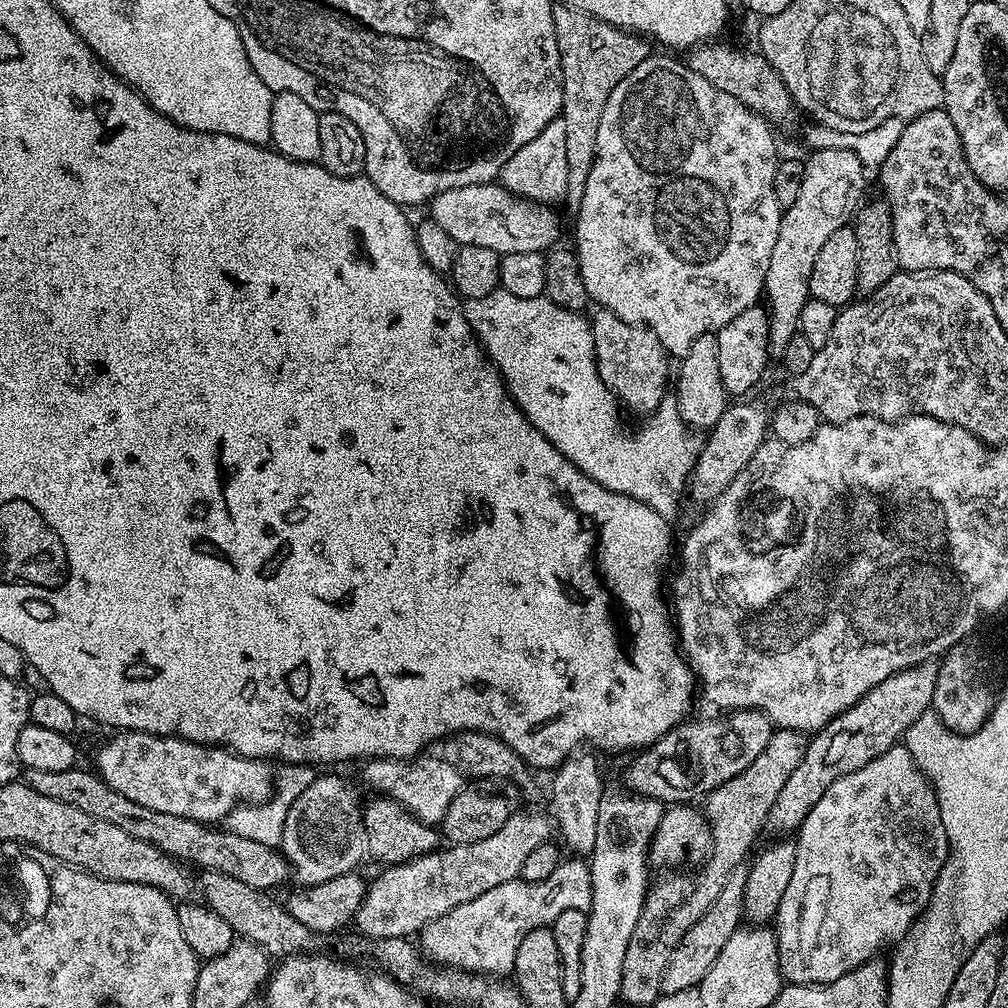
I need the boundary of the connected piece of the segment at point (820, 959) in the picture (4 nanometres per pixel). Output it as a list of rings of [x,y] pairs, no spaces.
[[[903,746],[886,750],[886,754],[862,766],[862,770],[854,770],[835,780],[830,790],[826,790],[826,794],[822,794],[822,798],[814,802],[810,814],[806,814],[806,818],[800,823],[794,839],[796,841],[794,874],[786,886],[786,894],[782,894],[782,902],[776,911],[774,924],[780,975],[788,984],[829,984],[842,978],[850,970],[862,966],[866,961],[877,959],[881,955],[880,951],[883,950],[884,944],[895,945],[912,929],[913,924],[920,919],[924,909],[927,908],[928,900],[932,896],[932,885],[936,882],[944,857],[948,855],[948,839],[938,810],[936,791],[932,789],[924,771],[914,762],[910,750]]]

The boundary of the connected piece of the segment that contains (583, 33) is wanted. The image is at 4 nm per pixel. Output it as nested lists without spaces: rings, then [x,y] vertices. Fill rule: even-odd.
[[[562,2],[553,3],[552,13],[560,65],[564,71],[564,101],[559,119],[566,122],[566,162],[570,166],[563,203],[568,204],[569,213],[575,214],[582,206],[582,190],[586,190],[590,166],[594,166],[602,110],[606,110],[606,102],[610,102],[614,86],[618,86],[618,82],[622,82],[634,66],[642,66],[644,59],[650,55],[650,48],[645,37],[625,32],[623,28],[616,28]]]

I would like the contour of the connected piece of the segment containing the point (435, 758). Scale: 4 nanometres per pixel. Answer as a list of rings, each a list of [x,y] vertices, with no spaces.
[[[421,754],[411,760],[386,760],[377,758],[367,765],[368,780],[377,788],[377,793],[387,799],[397,800],[403,808],[420,819],[423,824],[439,825],[444,819],[450,802],[454,802],[462,787],[460,771],[439,755]]]

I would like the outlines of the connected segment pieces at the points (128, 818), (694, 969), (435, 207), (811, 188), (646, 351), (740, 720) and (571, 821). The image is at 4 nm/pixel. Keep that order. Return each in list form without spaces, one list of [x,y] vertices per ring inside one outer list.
[[[83,766],[70,770],[34,770],[27,773],[26,782],[38,790],[38,794],[46,794],[46,798],[55,798],[57,802],[66,802],[66,806],[78,806],[78,810],[83,810],[85,814],[94,814],[94,818],[102,818],[102,822],[110,822],[118,826],[118,830],[126,830],[126,834],[134,834],[134,838],[142,842],[150,842],[150,846],[178,861],[190,866],[197,864],[197,869],[221,872],[264,891],[272,890],[291,875],[288,860],[269,843],[236,836],[223,827],[201,824],[199,820],[182,818],[178,814],[162,814],[158,810],[138,806],[118,794],[118,790],[100,779],[95,771],[87,772]]]
[[[747,867],[735,868],[726,886],[722,886],[722,894],[714,898],[710,910],[706,910],[706,914],[702,914],[702,918],[698,918],[698,922],[694,922],[694,926],[690,926],[686,934],[682,934],[682,942],[678,942],[674,954],[670,954],[670,966],[666,966],[666,974],[662,974],[661,993],[674,994],[678,990],[699,988],[710,966],[714,966],[714,958],[722,954],[722,946],[726,946],[729,938],[741,927],[744,920],[744,887],[747,877]]]
[[[499,182],[491,184],[475,184],[474,186],[458,186],[454,190],[446,190],[430,201],[430,218],[454,238],[457,246],[469,244],[470,246],[486,246],[490,250],[506,254],[526,254],[527,252],[544,252],[557,243],[560,236],[560,220],[556,217],[556,208],[547,204],[538,204],[524,200],[512,192],[507,192],[504,185]]]
[[[817,148],[811,154],[813,156],[807,157],[804,165],[802,191],[799,192],[798,199],[794,202],[794,206],[783,209],[778,226],[778,239],[774,242],[774,251],[770,253],[770,266],[764,283],[764,296],[766,301],[768,300],[766,311],[770,326],[768,347],[776,354],[782,354],[786,350],[786,342],[790,342],[790,338],[798,334],[802,306],[806,306],[806,302],[810,298],[808,294],[810,270],[814,270],[814,261],[818,259],[822,245],[828,241],[830,234],[834,234],[834,230],[845,227],[855,217],[857,208],[865,199],[864,176],[866,176],[866,170],[862,166],[862,162],[858,162],[854,153],[841,148]]]
[[[597,309],[596,314],[591,317],[592,337],[594,338],[594,348],[596,350],[596,365],[598,366],[598,374],[602,378],[602,382],[609,388],[617,401],[621,405],[624,404],[632,412],[644,412],[643,414],[651,414],[656,411],[656,407],[666,399],[664,387],[669,387],[670,376],[668,380],[668,363],[670,357],[666,349],[662,346],[662,342],[648,328],[642,324],[627,323],[619,320],[612,311]]]
[[[732,710],[727,714],[716,714],[713,720],[692,720],[676,725],[660,739],[649,744],[633,758],[628,768],[628,780],[635,791],[641,796],[649,796],[660,801],[665,806],[696,802],[707,797],[722,782],[730,782],[734,774],[742,774],[762,750],[766,750],[766,742],[770,742],[774,725],[763,712],[759,710]]]
[[[583,752],[569,756],[555,769],[553,776],[556,777],[552,780],[552,808],[550,807],[551,815],[558,825],[558,836],[576,854],[590,854],[594,850],[594,840],[598,838],[598,806],[606,795],[606,787],[600,781],[600,772],[596,769],[596,760],[591,756],[593,753]]]

